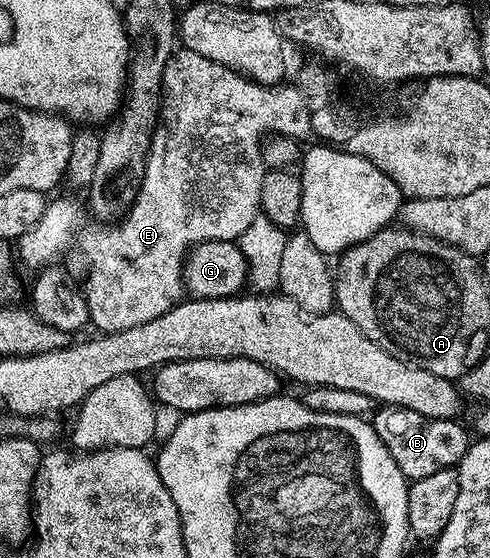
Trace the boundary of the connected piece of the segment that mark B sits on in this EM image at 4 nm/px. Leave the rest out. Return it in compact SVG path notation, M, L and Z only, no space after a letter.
M379 405L372 414L372 425L376 436L392 452L392 460L400 468L407 480L423 478L437 470L448 470L457 467L462 457L472 445L472 434L461 426L461 421L453 418L429 418L420 416L420 412L412 412L399 406Z

